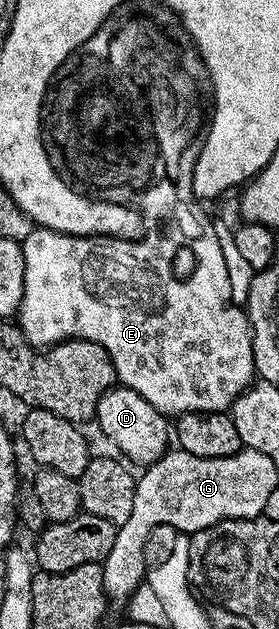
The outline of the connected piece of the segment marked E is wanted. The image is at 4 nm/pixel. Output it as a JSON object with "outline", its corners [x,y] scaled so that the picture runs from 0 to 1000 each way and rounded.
{"outline":[[[774,356],[749,361],[749,370],[703,382],[703,401],[717,401],[717,426],[688,432],[688,445],[631,445],[631,432],[616,432],[616,401],[631,401],[631,388],[602,388],[602,382],[573,382],[573,388],[484,388],[477,382],[441,382],[419,375],[240,375],[176,362],[118,361],[115,370],[72,390],[86,405],[86,459],[65,498],[65,520],[104,547],[154,556],[222,541],[319,541],[351,544],[394,563],[401,580],[416,590],[419,606],[466,620],[495,620],[538,645],[584,655],[606,665],[659,661],[670,655],[742,658],[753,655],[817,655],[849,633],[903,615],[921,596],[910,550],[903,548],[903,515],[889,509],[885,494],[846,485],[832,472],[832,439],[817,434],[817,413],[803,409],[806,390],[781,385]]]}

